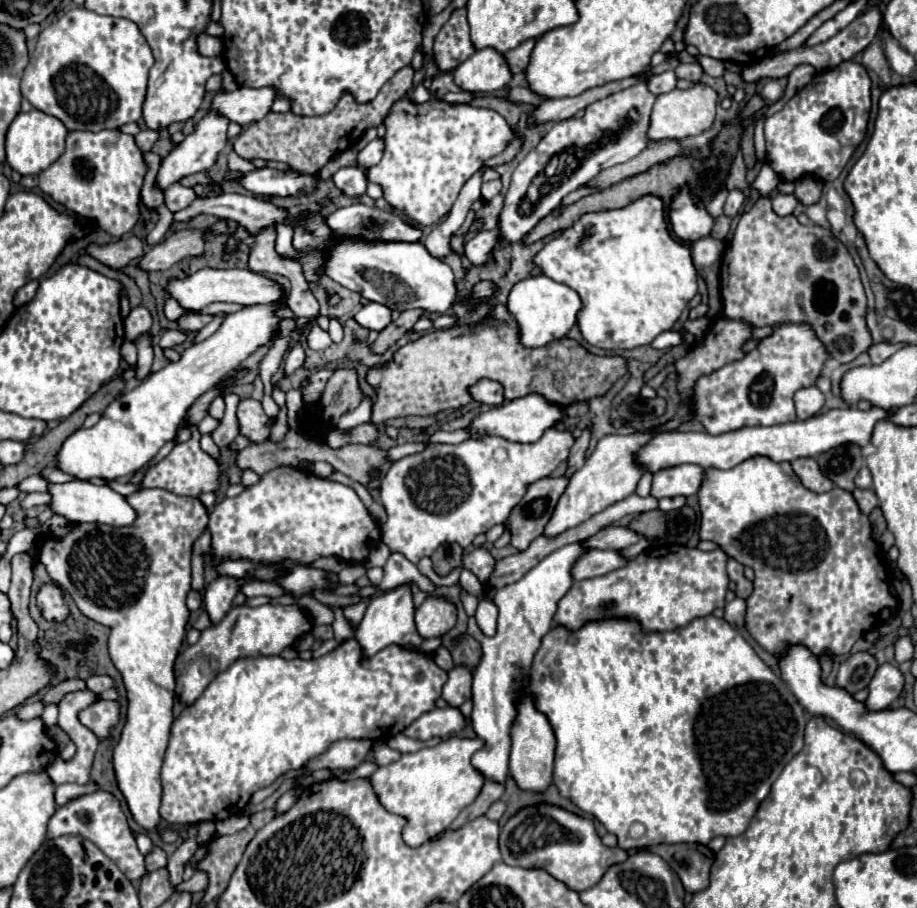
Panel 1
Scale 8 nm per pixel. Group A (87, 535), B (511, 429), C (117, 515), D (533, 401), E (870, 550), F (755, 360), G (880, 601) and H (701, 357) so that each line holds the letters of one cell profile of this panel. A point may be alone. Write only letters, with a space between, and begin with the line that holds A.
A
B D
C
E G
F
H

